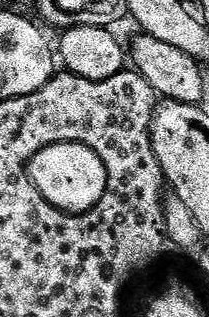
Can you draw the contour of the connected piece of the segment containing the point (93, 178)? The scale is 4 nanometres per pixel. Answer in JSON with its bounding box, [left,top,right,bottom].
[28,143,104,213]

